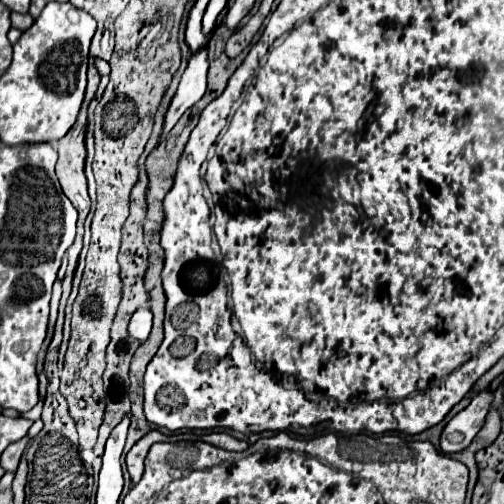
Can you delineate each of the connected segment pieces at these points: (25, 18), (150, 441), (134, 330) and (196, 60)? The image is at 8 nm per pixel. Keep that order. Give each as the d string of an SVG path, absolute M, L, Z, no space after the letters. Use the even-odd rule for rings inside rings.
M13 12L11 14L11 24L13 28L17 30L27 30L31 24L33 24L33 16L27 12L27 14L19 14L19 12Z
M151 430L147 436L143 436L127 454L127 470L131 474L131 480L133 484L137 484L141 480L141 474L143 474L143 462L145 462L145 456L149 452L149 448L155 444L155 442L173 442L175 438L159 432L159 430Z
M139 308L131 318L129 334L137 340L147 340L149 332L151 332L151 320L153 320L151 310L149 308Z
M205 46L197 52L193 52L189 58L187 70L181 78L177 94L165 116L163 136L167 136L167 132L177 124L177 120L183 116L183 112L187 108L191 108L195 102L199 102L203 98L205 88L207 88L207 68L209 68L209 60L207 60L207 46Z

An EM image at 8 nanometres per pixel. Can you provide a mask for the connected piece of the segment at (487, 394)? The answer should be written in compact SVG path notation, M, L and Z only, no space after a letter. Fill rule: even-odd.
M483 390L479 392L471 404L461 410L443 430L441 434L441 450L445 454L453 454L453 452L459 452L463 448L467 448L471 444L471 440L475 438L475 434L481 430L481 426L485 424L485 416L491 408L491 402L493 402L493 392L491 390ZM453 432L461 432L463 434L463 442L455 444L455 442L449 442L447 436L453 434Z

